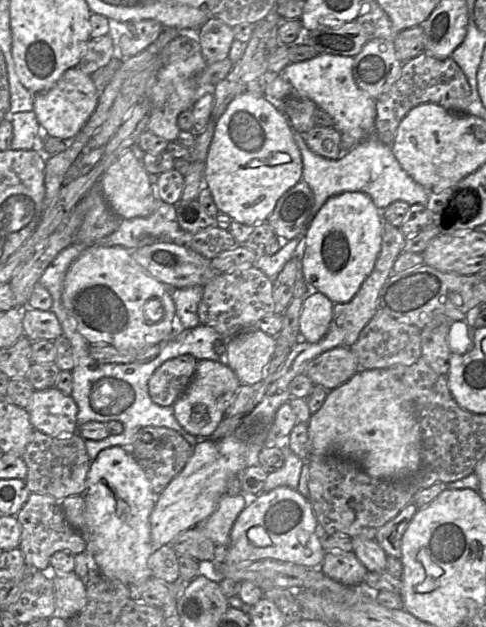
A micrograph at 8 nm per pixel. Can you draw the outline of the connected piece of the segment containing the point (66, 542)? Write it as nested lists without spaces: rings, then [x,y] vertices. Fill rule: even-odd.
[[[31,493],[16,517],[21,525],[19,549],[24,555],[27,568],[31,570],[50,573],[51,557],[62,550],[69,550],[74,555],[87,552],[87,541],[84,535],[68,522],[61,502],[51,495]]]

